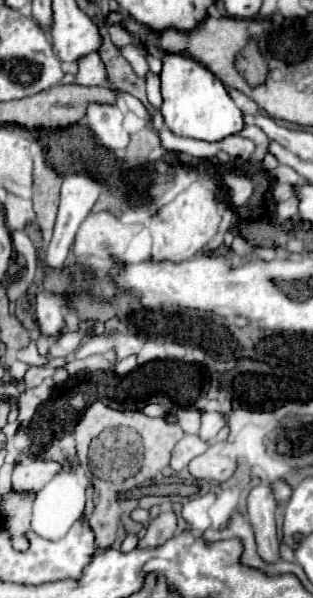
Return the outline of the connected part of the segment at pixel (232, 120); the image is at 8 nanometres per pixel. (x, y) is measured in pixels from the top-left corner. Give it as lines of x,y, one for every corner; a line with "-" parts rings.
164,54
162,62
162,116
174,134
204,142
220,142
242,130
242,112
230,98
226,86
214,74
208,74
208,70
196,66
196,62
188,62
188,58
172,58
172,54

